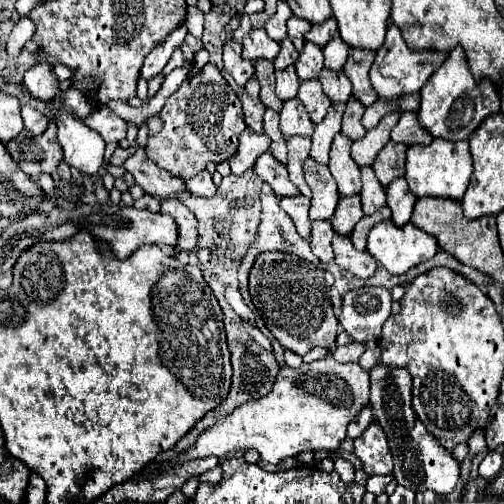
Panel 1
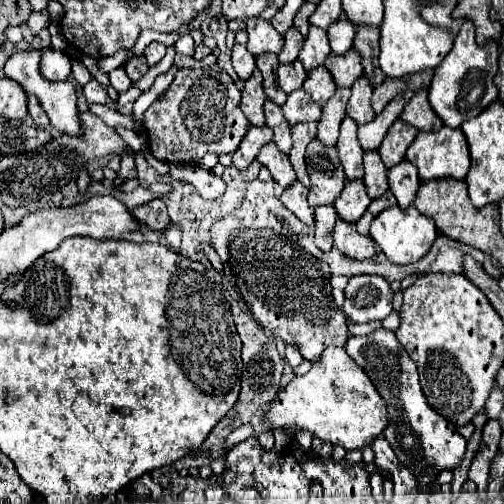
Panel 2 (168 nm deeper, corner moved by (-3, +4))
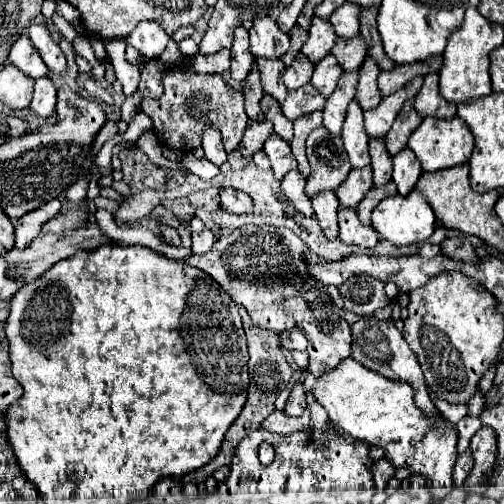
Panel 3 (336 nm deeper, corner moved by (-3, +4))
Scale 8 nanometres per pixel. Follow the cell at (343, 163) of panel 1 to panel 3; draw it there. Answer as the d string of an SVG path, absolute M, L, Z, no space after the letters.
M352 101L348 107L344 129L342 129L342 141L344 141L344 149L348 153L352 167L360 169L370 163L368 135L364 131L364 123L362 123L362 109L358 107L356 101Z

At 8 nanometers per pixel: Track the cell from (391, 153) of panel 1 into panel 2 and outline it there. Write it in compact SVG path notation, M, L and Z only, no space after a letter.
M396 119L394 125L390 127L390 131L386 133L378 153L384 161L384 165L390 169L396 163L400 163L404 159L406 149L410 147L410 143L414 141L414 135L418 133L416 127L410 127L408 123L404 123L402 119Z

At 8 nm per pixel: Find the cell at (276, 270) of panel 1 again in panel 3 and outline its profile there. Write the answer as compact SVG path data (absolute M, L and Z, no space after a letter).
M242 225L218 237L206 255L192 255L186 263L206 271L218 281L218 285L248 311L256 327L274 331L276 335L300 329L308 337L308 371L322 375L322 371L330 371L330 367L338 365L344 357L350 357L352 333L344 319L344 309L336 307L326 287L310 275L304 259L306 251L308 245L290 229Z

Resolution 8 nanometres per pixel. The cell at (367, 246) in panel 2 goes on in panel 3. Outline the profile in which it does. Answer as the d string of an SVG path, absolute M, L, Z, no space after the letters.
M338 209L338 223L340 223L340 239L350 245L360 247L374 247L378 243L378 233L372 227L366 227L358 221L356 211Z

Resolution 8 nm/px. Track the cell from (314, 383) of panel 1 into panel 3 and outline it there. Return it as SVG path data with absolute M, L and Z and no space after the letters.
M346 357L338 367L326 371L320 377L306 375L304 391L312 393L314 399L328 411L334 427L364 441L370 447L382 447L384 459L394 467L408 467L412 475L420 475L430 481L432 503L446 497L453 488L452 469L458 457L456 441L458 433L446 423L442 431L432 427L432 423L414 405L414 391L408 383L388 381L386 377L362 367L356 359Z

